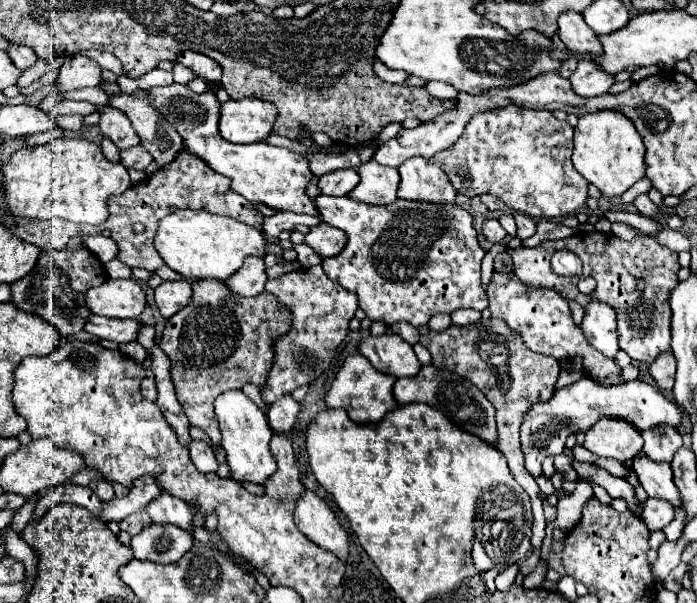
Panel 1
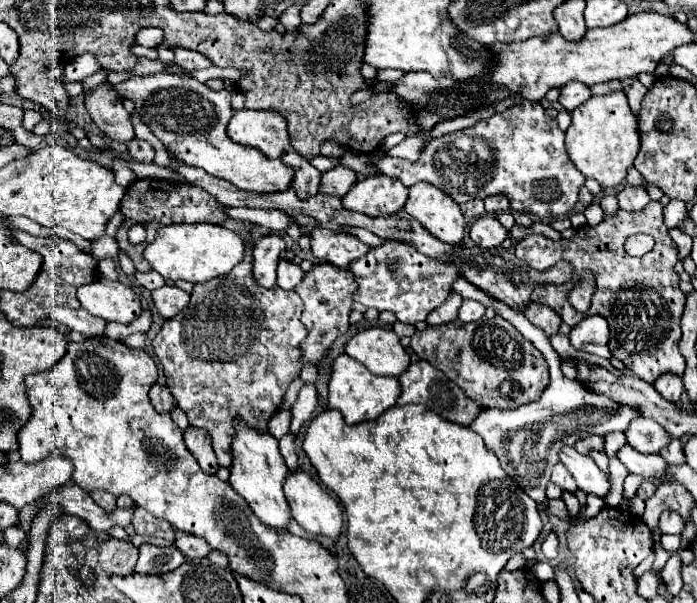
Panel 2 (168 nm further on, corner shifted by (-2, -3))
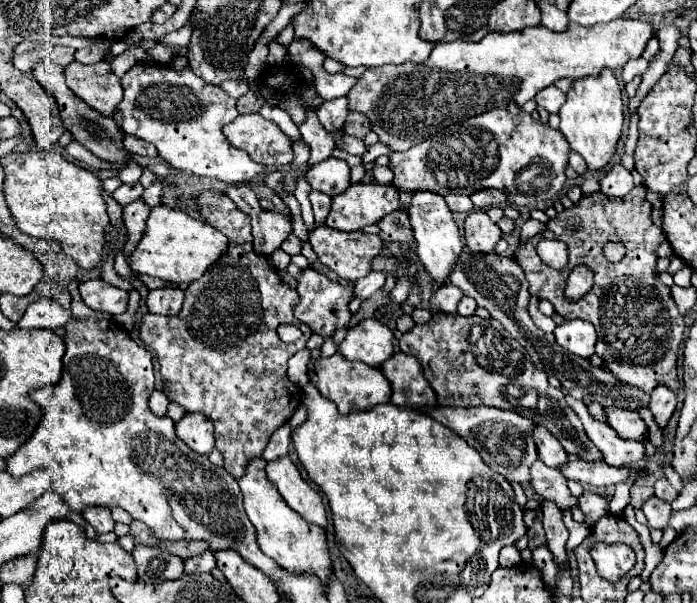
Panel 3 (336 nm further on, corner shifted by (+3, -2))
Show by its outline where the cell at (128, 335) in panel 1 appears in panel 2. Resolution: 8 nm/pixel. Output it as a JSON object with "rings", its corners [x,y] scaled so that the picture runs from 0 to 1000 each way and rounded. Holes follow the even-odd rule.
{"rings":[[[79,509],[73,516],[73,529],[85,539],[93,539],[105,549],[119,552],[122,559],[133,559],[133,556],[148,556],[151,549],[151,529],[145,526],[133,526],[128,522],[119,509],[113,512],[99,512],[99,509]]]}

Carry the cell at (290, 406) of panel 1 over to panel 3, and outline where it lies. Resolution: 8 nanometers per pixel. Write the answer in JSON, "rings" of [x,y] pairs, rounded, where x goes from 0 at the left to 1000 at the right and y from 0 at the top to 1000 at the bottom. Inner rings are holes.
{"rings":[[[430,580],[425,590],[413,597],[413,630],[425,640],[436,640],[442,633],[442,604],[445,597],[445,580]]]}

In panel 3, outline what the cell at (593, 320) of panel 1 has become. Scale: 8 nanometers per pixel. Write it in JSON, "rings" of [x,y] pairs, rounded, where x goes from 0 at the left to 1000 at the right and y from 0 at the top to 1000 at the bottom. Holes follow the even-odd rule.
{"rings":[[[812,531],[806,541],[798,541],[795,557],[798,567],[821,587],[832,587],[838,594],[846,594],[852,587],[855,551],[844,531]]]}

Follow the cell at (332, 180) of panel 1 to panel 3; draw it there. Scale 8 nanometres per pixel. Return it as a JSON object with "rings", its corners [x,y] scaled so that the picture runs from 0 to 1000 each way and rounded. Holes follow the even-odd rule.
{"rings":[[[471,262],[451,272],[442,282],[439,299],[445,302],[448,315],[459,315],[471,325],[494,322],[502,312],[502,275],[494,265]]]}

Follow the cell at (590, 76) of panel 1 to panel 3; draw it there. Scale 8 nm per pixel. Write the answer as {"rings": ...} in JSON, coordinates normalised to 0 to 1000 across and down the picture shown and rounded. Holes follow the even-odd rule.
{"rings":[[[786,143],[775,156],[769,156],[766,166],[772,169],[772,176],[783,179],[786,186],[801,186],[803,176],[812,169],[812,153],[801,149],[798,143]]]}

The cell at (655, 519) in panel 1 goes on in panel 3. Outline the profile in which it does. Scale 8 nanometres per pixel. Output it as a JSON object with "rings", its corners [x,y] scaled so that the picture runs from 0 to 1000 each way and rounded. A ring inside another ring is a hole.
{"rings":[[[935,823],[924,839],[921,839],[927,859],[930,859],[930,872],[933,876],[944,876],[944,879],[953,879],[958,872],[958,862],[961,862],[961,852],[964,852],[964,839],[941,823]]]}

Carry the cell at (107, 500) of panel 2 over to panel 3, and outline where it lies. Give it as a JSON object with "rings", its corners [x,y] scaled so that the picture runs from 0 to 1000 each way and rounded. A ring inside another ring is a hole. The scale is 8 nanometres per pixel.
{"rings":[[[126,839],[126,846],[121,846],[118,856],[123,859],[126,869],[132,869],[141,879],[141,886],[158,882],[164,876],[164,862],[158,856],[158,846],[149,839]]]}

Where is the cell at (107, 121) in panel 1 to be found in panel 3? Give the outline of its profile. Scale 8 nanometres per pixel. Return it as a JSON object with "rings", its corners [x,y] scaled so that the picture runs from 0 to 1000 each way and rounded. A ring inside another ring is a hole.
{"rings":[[[103,103],[95,109],[95,139],[112,163],[149,192],[166,189],[175,169],[172,129],[152,103],[138,103],[132,109]]]}

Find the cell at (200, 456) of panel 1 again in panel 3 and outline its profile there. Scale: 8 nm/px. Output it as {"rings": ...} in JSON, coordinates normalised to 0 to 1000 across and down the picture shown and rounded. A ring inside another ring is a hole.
{"rings":[[[287,683],[264,687],[261,697],[253,700],[255,726],[284,753],[301,753],[307,743],[307,710],[304,700]]]}

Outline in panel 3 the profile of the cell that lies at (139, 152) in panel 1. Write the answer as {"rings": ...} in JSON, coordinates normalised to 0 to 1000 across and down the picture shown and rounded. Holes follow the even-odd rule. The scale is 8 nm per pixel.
{"rings":[[[189,222],[178,226],[178,245],[189,255],[201,255],[201,259],[218,259],[222,260],[227,257],[227,250],[222,242],[204,232],[202,229],[195,229]]]}

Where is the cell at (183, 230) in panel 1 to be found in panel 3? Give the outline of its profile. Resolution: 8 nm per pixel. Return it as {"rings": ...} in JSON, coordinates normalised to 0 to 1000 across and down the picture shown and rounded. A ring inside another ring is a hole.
{"rings":[[[232,338],[218,345],[209,368],[209,385],[189,421],[187,444],[201,454],[241,464],[247,471],[273,471],[275,464],[284,464],[324,418],[327,395],[319,385],[290,365],[278,365],[261,348],[250,348]]]}

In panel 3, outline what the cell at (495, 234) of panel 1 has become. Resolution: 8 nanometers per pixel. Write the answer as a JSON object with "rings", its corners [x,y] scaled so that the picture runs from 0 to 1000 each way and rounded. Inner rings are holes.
{"rings":[[[686,348],[671,355],[666,368],[666,391],[669,391],[669,408],[677,418],[706,418],[712,401],[720,395],[720,385],[700,362],[697,352]]]}

